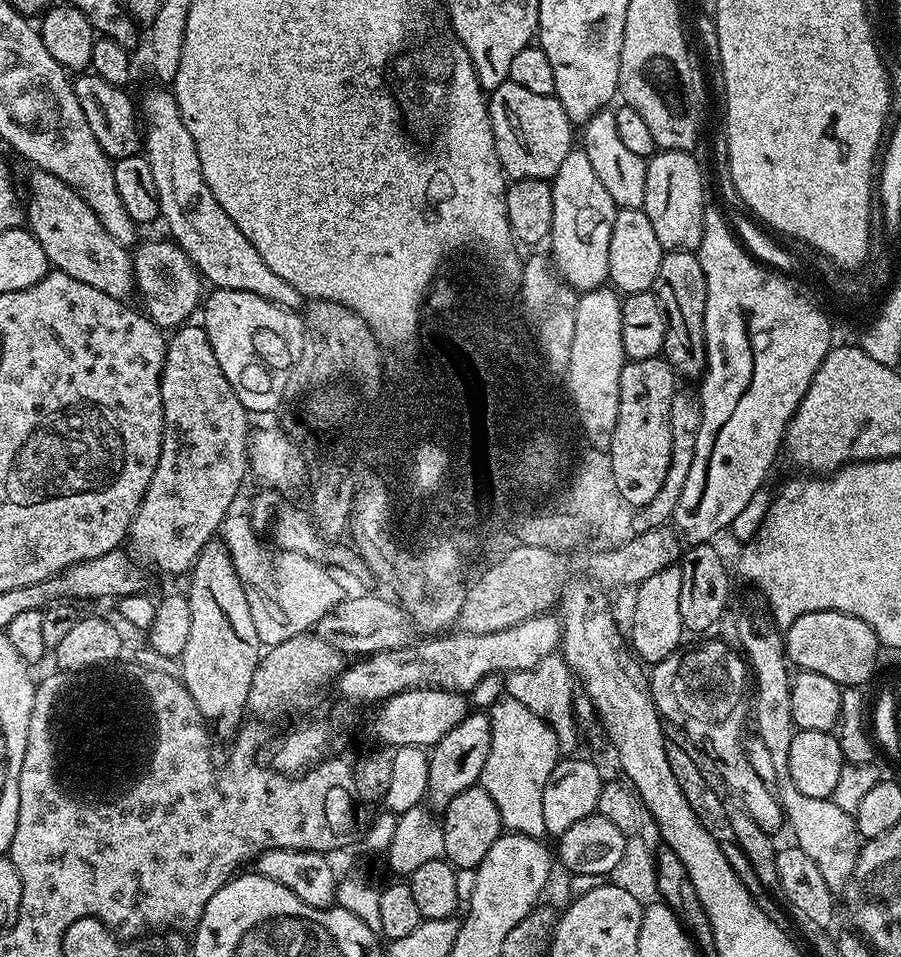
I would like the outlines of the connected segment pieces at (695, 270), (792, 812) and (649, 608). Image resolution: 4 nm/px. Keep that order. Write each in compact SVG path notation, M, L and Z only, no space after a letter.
M665 251L662 266L658 266L658 278L654 285L656 297L664 308L664 317L668 329L664 335L663 359L676 371L677 377L703 377L704 365L708 363L706 342L704 341L704 311L706 310L706 278L700 265L700 258L696 252L669 252Z
M776 772L775 780L774 788L784 808L787 825L789 829L792 828L795 845L806 851L818 865L822 878L826 878L826 886L830 886L833 894L843 893L862 847L862 837L857 830L855 817L842 810L830 798L808 798L806 794L802 794L794 784L790 772Z
M678 566L658 570L658 574L653 574L651 578L646 578L641 584L635 585L635 592L636 605L632 608L630 647L645 665L651 666L662 662L662 658L677 651L681 647L680 635L685 635L686 632L678 606L682 595L682 570Z

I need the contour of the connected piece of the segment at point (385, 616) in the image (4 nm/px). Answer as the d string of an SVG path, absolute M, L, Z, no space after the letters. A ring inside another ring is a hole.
M360 594L341 598L330 611L315 621L314 632L330 646L352 658L371 656L373 652L389 652L399 648L408 648L417 643L416 624L405 608L400 607L395 599L374 594Z

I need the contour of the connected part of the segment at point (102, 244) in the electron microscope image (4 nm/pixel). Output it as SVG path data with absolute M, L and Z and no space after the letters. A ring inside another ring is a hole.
M30 172L32 173L28 176L28 200L26 196L26 227L34 238L38 238L49 265L55 271L70 274L70 278L78 278L78 282L86 282L86 286L94 286L94 290L102 290L111 296L123 297L124 292L131 293L134 288L134 273L129 249L120 245L106 232L94 210L70 185L48 172Z

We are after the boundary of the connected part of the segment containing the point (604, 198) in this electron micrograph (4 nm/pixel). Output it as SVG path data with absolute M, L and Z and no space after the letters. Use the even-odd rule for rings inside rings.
M582 150L566 154L562 166L558 166L558 174L550 183L554 194L551 263L571 288L588 292L601 287L608 280L610 230L618 211L614 198L610 198L606 186L598 182L598 174L594 174L594 166L590 166L590 158L586 158Z

